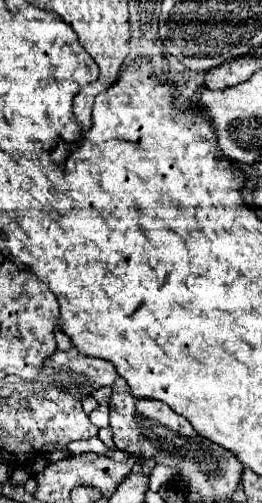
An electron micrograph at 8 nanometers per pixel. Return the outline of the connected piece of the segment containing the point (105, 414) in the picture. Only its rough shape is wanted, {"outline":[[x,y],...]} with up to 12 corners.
{"outline":[[99,406],[89,414],[97,428],[109,424],[109,406]]}

